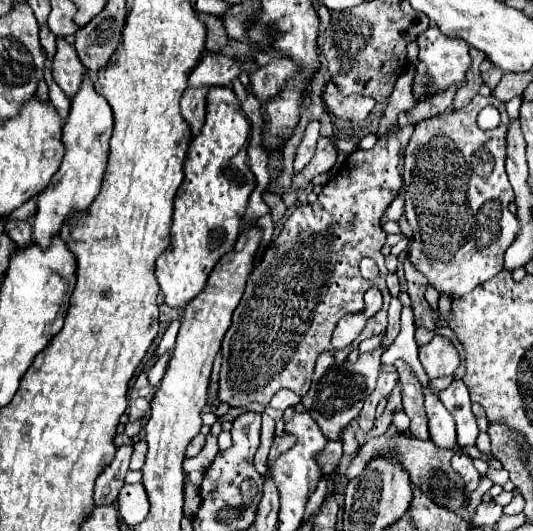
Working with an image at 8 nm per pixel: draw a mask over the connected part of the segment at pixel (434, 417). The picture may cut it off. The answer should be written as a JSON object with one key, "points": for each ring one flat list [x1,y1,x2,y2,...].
{"points":[[434,393,426,395,426,415,428,415,430,439,438,447,454,449,456,447,456,423,452,415,446,411,444,403]]}

